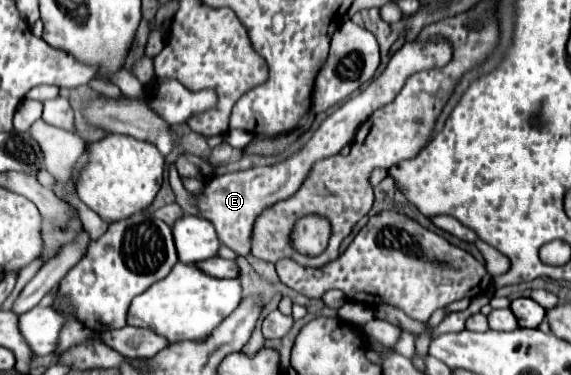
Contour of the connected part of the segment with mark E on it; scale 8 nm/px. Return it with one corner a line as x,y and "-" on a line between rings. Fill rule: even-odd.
433,39
429,41
429,45
419,45
419,43
405,43
387,63
387,67
383,69
383,73
379,77
375,77
371,81
371,85
361,91
359,95
351,97
349,101
345,101
337,111
333,111
321,125
319,129
313,133
313,137
293,155
289,155
287,159
275,163
275,165
265,165
265,167
253,167
247,171
235,171
235,173
223,173
223,175
215,175
213,179
207,181
205,185
205,193
197,197
199,207
201,207
201,215
205,219
209,219
215,229
217,235
221,239
223,245
231,247
235,253
239,255
249,255
251,253
251,241
253,241
253,227
255,227
255,219
271,205
275,205
281,199
291,197
293,193
299,191
299,187
305,181
305,175
309,175
311,167
321,161
327,159
329,155
337,155
345,145
351,145
351,141
355,139
355,133
359,129
359,125
379,107
391,103
397,93
403,89
407,77
411,77
413,73
421,71
421,69
431,69
431,67
443,67
447,65
451,59
451,45
443,39

